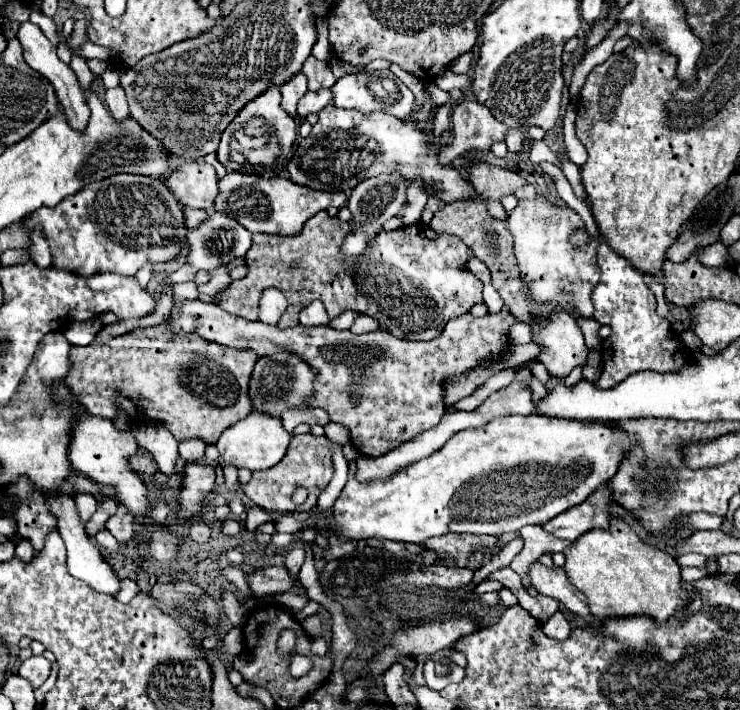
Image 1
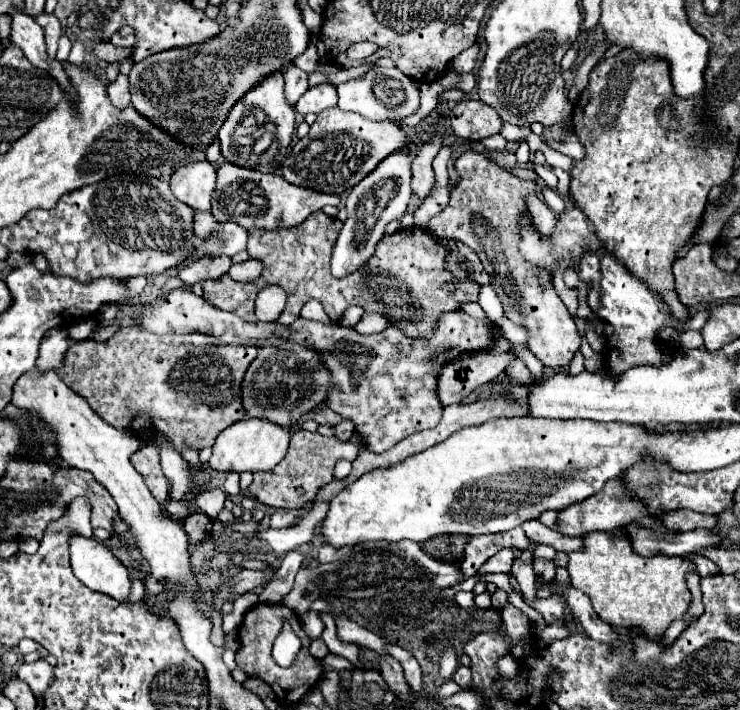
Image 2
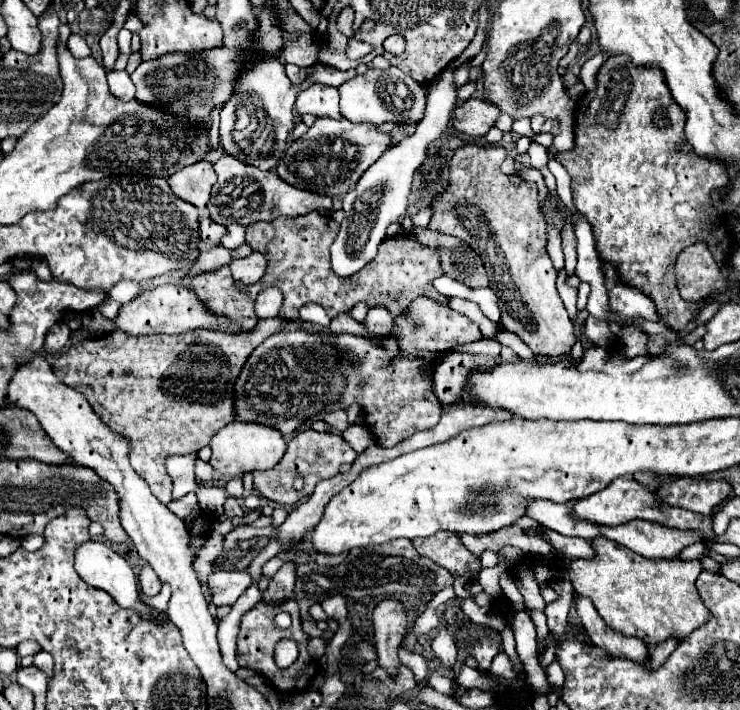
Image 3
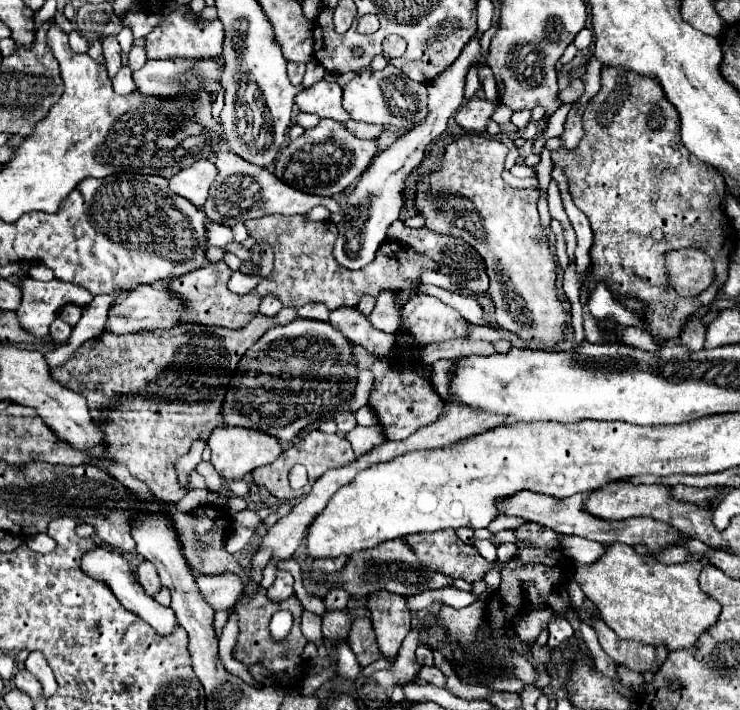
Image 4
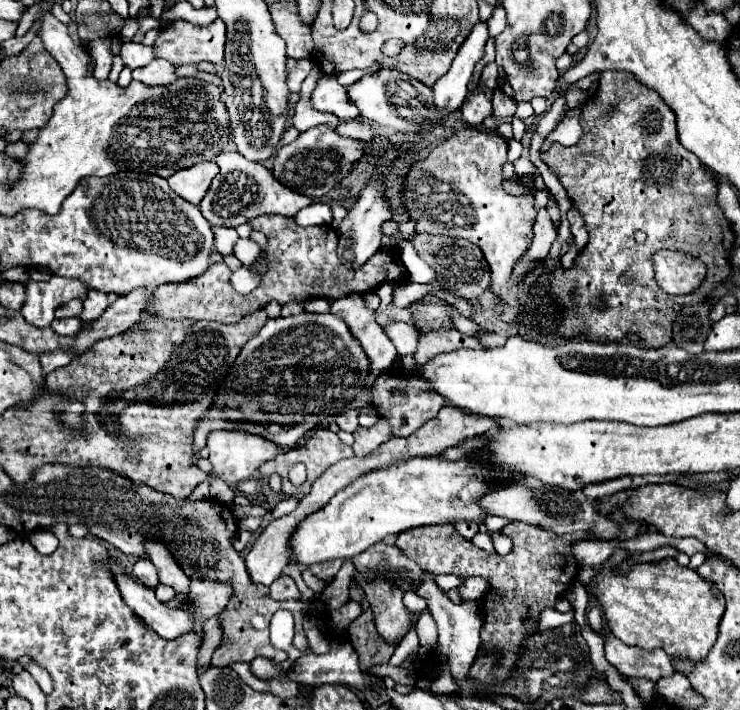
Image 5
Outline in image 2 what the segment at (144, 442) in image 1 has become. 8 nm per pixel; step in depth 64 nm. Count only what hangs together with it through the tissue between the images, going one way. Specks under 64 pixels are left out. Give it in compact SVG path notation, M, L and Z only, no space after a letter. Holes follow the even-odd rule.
M156 436L154 443L160 447L160 464L164 476L168 476L168 480L172 484L170 498L180 500L180 498L184 498L184 494L188 494L192 490L190 466L179 452L167 444L162 436Z

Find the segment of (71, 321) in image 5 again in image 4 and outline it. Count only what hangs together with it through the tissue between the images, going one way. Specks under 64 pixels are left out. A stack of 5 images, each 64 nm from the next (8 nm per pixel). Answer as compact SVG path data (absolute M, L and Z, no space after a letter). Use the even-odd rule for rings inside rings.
M56 318L50 326L50 338L54 344L64 344L68 340L70 332L72 332L72 328L66 322L62 322L60 318Z

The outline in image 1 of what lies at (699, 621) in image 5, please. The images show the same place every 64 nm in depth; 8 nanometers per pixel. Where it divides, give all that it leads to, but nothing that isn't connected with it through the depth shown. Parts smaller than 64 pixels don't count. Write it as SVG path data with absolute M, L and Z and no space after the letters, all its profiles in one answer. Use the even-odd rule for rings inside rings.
M610 518L606 530L588 530L574 540L572 546L564 548L562 554L566 558L566 576L588 598L588 608L594 620L650 614L658 622L664 622L688 600L680 586L682 578L678 562L670 554L644 544L622 518Z

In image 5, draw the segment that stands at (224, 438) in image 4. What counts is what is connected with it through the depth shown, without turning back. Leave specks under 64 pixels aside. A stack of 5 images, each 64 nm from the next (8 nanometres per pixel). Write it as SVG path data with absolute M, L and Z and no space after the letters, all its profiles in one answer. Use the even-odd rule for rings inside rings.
M212 430L208 434L208 450L214 474L228 482L230 486L254 476L264 462L272 460L280 452L280 448L270 440L264 440L262 436L256 434L248 434L244 430Z

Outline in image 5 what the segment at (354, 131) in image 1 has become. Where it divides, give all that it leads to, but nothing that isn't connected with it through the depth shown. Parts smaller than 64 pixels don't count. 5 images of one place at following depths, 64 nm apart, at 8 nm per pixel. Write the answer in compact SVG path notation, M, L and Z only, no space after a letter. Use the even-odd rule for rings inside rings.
M320 124L316 128L302 132L292 144L282 146L278 150L278 156L274 158L272 172L276 180L288 186L290 190L296 190L304 196L320 200L336 184L340 184L354 172L356 164L364 158L364 154L366 154L366 146L362 142L340 136L334 126Z

